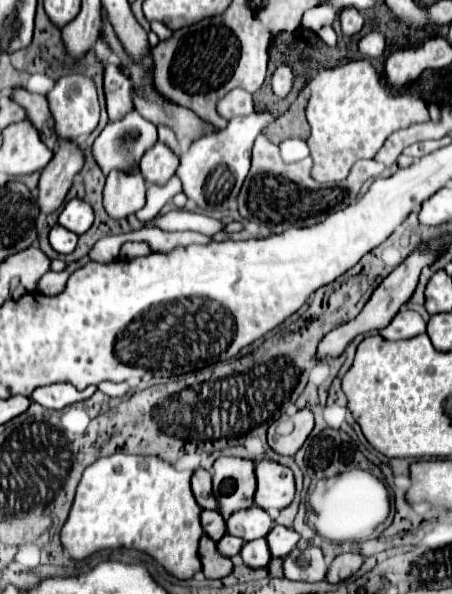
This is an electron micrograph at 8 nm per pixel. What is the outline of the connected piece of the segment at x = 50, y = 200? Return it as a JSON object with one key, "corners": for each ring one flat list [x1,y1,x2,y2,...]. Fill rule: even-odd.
{"corners":[[62,141,38,181,38,205,42,213,52,213,64,203,72,179,82,169,82,163,82,151,74,143]]}

